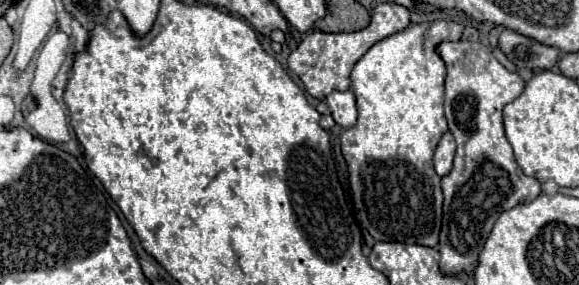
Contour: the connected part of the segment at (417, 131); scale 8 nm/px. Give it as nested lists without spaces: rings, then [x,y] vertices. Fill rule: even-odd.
[[[435,20],[431,24],[411,24],[405,30],[377,42],[353,68],[351,90],[357,98],[357,124],[347,128],[341,136],[341,150],[349,168],[349,182],[353,192],[353,206],[357,220],[377,242],[403,242],[437,246],[441,230],[441,178],[433,170],[433,152],[447,132],[443,114],[443,78],[445,62],[437,46],[441,42],[457,42],[465,26],[453,20]]]

